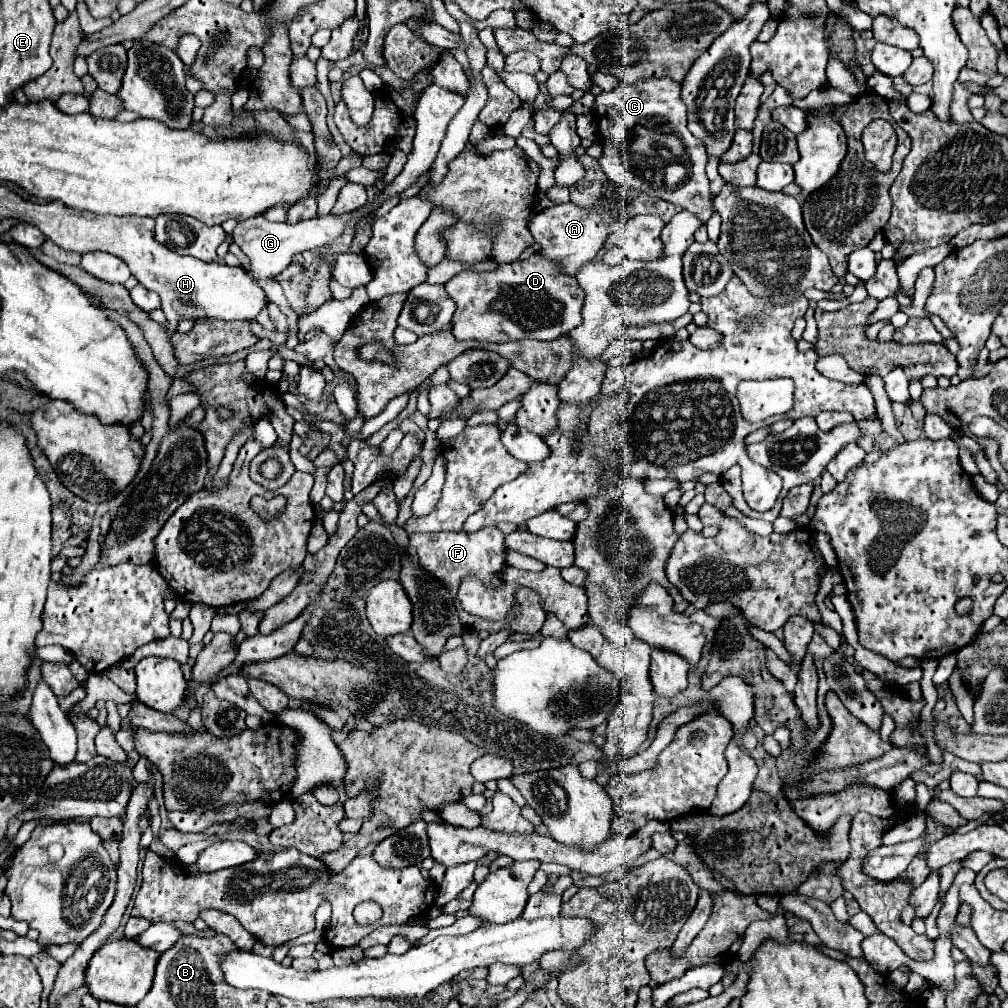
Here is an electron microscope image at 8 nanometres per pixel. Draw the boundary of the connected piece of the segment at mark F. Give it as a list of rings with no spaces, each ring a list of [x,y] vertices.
[[[484,527],[476,533],[414,533],[410,535],[410,547],[416,549],[418,565],[428,571],[428,575],[444,583],[450,589],[452,597],[456,597],[456,591],[466,575],[488,583],[488,587],[502,587],[504,583],[500,575],[506,567],[506,547],[504,533],[498,527]]]

